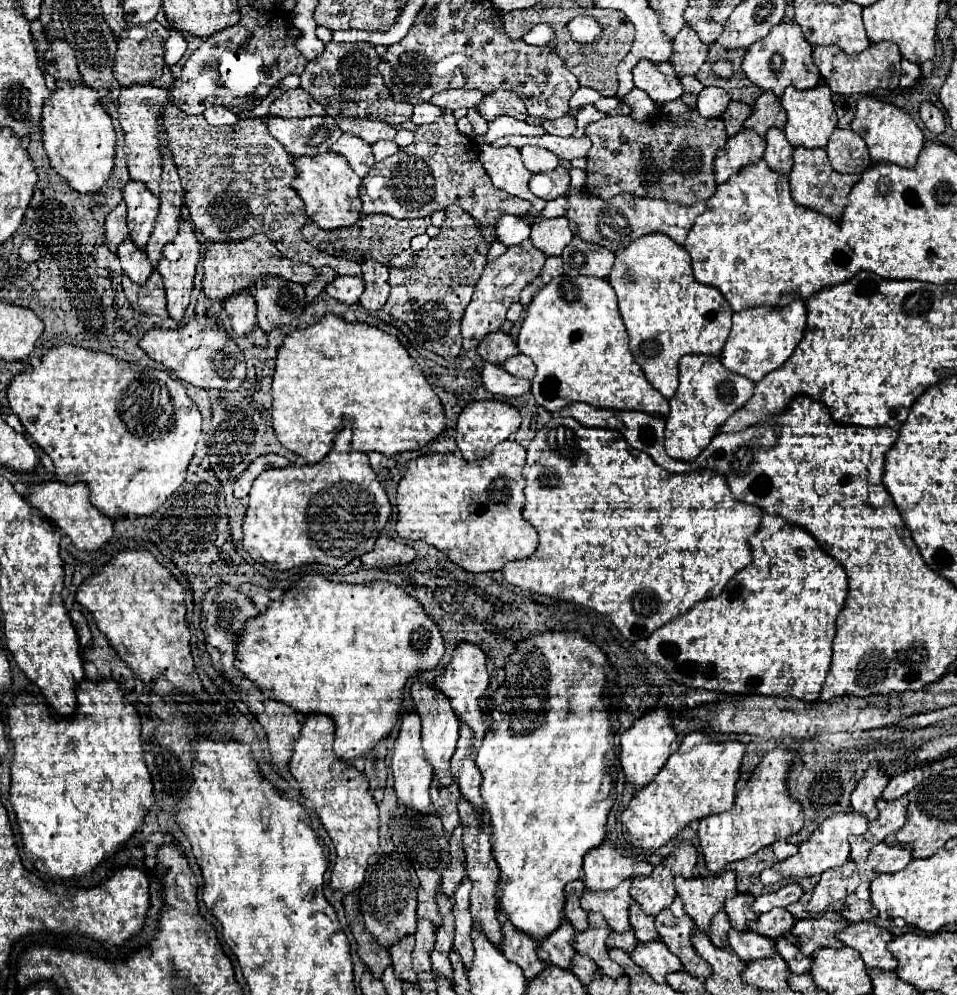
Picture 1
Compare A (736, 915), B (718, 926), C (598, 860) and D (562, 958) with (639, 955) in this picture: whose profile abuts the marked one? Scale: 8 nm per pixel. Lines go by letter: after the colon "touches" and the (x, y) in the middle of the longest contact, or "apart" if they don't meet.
A: apart
B: apart
C: apart
D: apart

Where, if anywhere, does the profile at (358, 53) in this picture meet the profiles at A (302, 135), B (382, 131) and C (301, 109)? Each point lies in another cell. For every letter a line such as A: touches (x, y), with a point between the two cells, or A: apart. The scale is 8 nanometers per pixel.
A: touches (331, 116)
B: touches (369, 118)
C: touches (313, 98)

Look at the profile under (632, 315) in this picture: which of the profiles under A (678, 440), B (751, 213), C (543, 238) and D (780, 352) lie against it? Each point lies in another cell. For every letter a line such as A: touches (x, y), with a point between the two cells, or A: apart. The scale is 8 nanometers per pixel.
A: touches (678, 368)
B: touches (706, 284)
C: touches (567, 244)
D: touches (727, 335)

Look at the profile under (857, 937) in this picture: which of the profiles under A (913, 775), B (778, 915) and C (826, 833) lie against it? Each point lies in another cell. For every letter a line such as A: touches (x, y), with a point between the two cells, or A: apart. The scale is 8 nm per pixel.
A: apart
B: apart
C: apart

